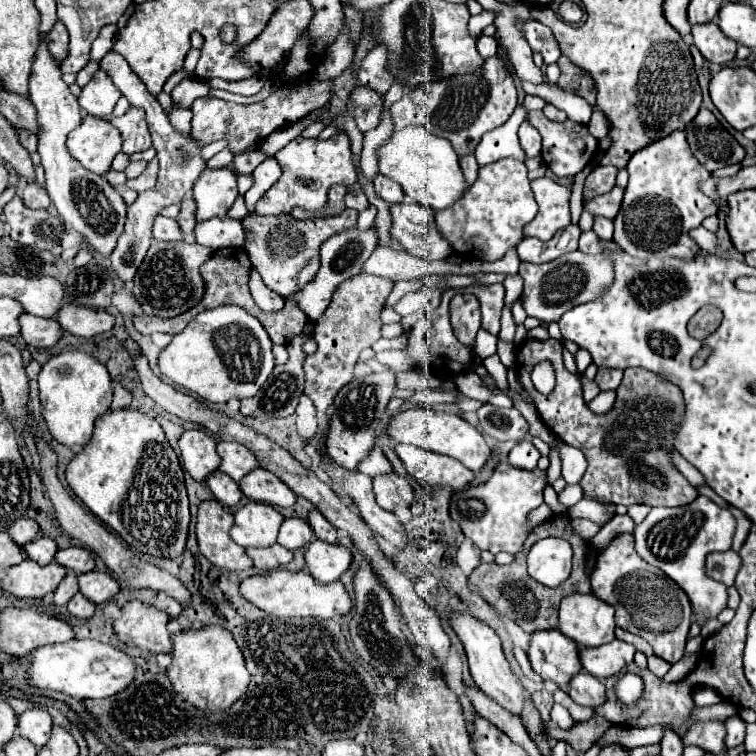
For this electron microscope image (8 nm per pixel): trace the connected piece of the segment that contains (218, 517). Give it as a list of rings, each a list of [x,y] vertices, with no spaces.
[[[217,500],[201,502],[195,530],[199,550],[211,564],[219,568],[227,570],[251,568],[251,558],[245,554],[245,548],[237,546],[229,538],[231,526],[233,526],[233,514],[227,512]]]

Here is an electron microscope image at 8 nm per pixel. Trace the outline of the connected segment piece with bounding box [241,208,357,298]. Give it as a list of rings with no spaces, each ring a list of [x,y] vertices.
[[[345,208],[339,216],[319,216],[313,220],[297,220],[291,214],[287,216],[245,216],[241,220],[247,240],[243,244],[251,268],[259,272],[263,282],[281,294],[283,298],[291,298],[295,292],[305,288],[307,282],[311,282],[319,270],[319,246],[325,238],[345,230],[353,228],[357,224],[357,210]]]

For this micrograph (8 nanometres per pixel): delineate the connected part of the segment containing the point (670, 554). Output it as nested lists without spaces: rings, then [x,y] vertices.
[[[697,496],[687,506],[679,508],[651,508],[647,518],[635,526],[635,552],[651,566],[663,570],[687,594],[695,622],[703,626],[709,618],[717,618],[727,608],[727,586],[711,580],[705,574],[705,558],[711,552],[731,548],[735,534],[735,518],[729,510],[719,508],[705,496]]]

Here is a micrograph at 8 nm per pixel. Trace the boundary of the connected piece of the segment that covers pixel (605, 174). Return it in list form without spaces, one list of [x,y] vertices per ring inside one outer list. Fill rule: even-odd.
[[[597,166],[585,180],[585,190],[583,190],[583,200],[591,200],[599,194],[611,192],[615,186],[617,178],[617,168],[615,166]]]

